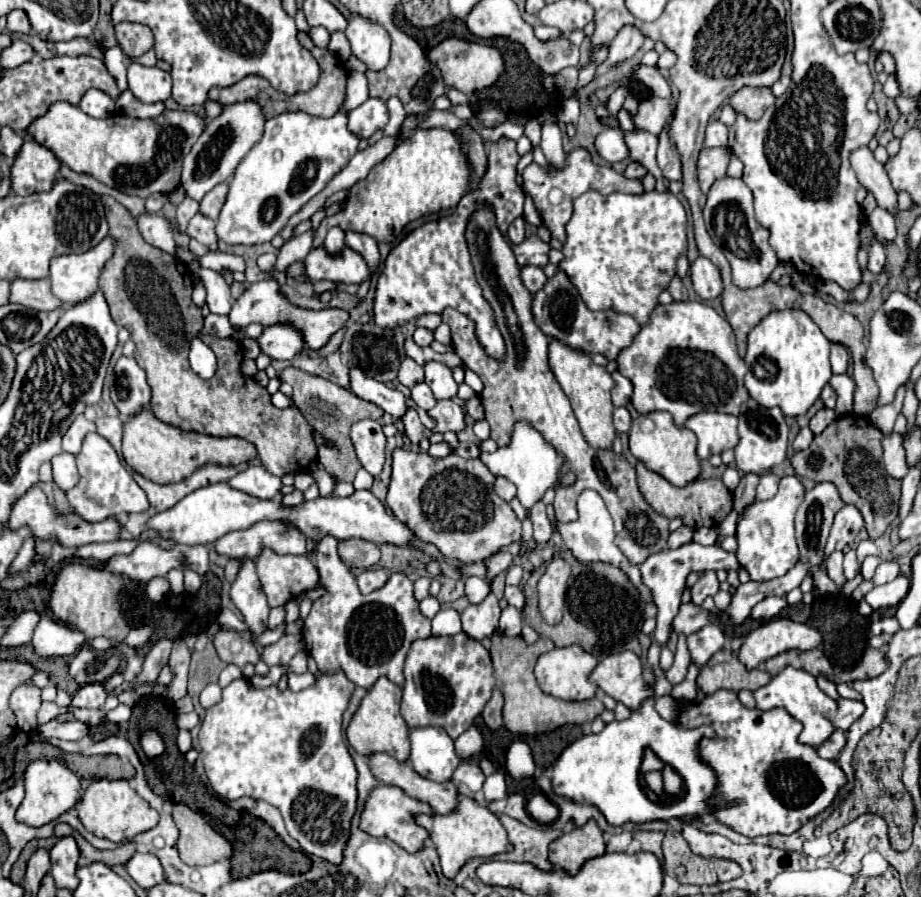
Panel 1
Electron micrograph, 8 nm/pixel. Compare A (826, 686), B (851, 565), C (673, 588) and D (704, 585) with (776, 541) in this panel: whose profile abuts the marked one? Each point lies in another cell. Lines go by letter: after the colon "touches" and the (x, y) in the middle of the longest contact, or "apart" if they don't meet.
A: apart
B: apart
C: touches (738, 559)
D: apart

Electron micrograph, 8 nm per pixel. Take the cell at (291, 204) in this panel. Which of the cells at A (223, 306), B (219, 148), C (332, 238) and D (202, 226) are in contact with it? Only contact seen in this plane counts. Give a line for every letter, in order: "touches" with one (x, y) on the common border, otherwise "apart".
A: apart
B: touches (250, 151)
C: apart
D: touches (216, 231)

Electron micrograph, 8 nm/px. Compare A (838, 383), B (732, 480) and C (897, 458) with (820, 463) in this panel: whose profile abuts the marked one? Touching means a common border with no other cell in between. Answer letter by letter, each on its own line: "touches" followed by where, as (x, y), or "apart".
A: touches (845, 415)
B: apart
C: touches (883, 462)

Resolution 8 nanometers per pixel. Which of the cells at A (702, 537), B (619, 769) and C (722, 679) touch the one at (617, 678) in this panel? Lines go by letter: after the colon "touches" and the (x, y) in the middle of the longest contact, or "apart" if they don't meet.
A: apart
B: touches (642, 703)
C: apart

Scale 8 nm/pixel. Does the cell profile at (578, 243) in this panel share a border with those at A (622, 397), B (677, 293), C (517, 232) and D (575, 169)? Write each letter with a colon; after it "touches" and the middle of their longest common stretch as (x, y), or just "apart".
A: apart
B: touches (669, 280)
C: apart
D: touches (598, 192)

